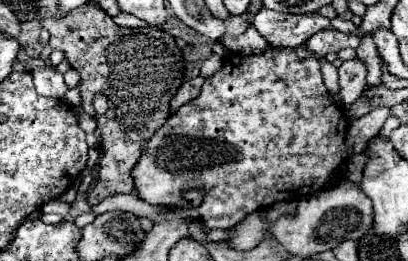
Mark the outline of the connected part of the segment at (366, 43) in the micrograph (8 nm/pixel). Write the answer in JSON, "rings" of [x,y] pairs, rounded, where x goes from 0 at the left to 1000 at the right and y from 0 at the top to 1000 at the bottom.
{"rings":[[[897,134],[887,146],[873,203],[875,218],[900,257],[900,326],[929,326],[934,318],[934,257],[939,257],[939,241],[909,138]]]}

